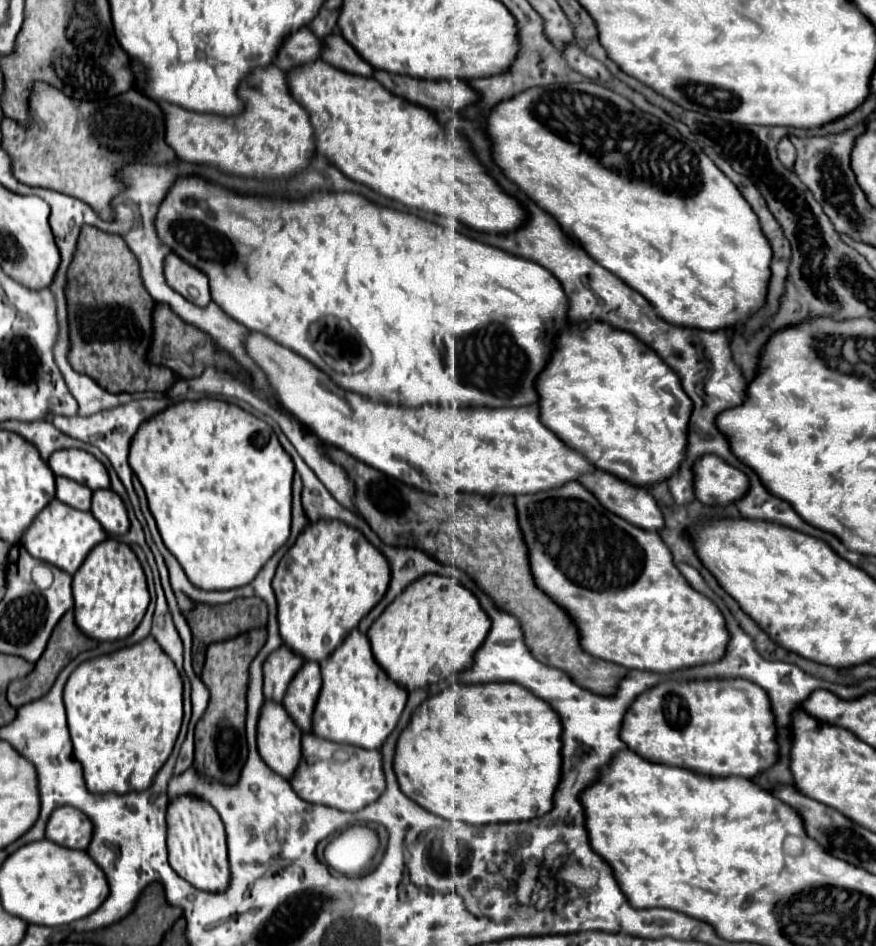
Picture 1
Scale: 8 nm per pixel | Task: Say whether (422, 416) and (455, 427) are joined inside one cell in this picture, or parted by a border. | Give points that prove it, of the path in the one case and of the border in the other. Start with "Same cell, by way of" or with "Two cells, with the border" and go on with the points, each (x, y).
Same cell, by way of (439, 418)

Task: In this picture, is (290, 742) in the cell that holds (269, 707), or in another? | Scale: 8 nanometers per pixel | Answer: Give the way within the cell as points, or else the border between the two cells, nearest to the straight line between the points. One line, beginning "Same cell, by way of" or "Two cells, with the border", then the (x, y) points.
Same cell, by way of (269, 739), (274, 750)

